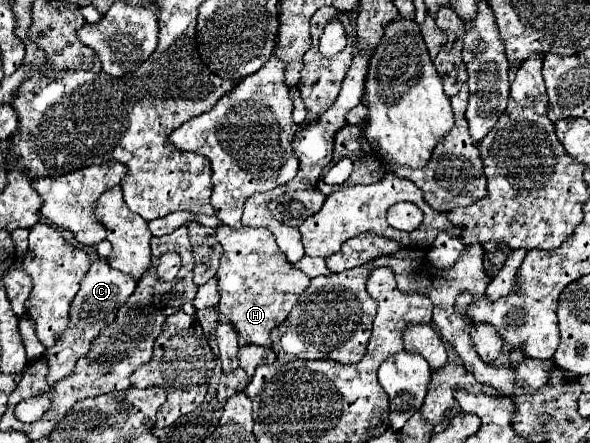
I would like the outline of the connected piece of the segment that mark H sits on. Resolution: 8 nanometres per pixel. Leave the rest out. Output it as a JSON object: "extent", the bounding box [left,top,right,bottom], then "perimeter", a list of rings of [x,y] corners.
{"extent":[217,224,311,348],"perimeter":[[[221,224],[217,226],[217,240],[223,246],[221,266],[217,270],[221,294],[219,310],[249,344],[267,348],[271,346],[271,330],[287,318],[299,296],[307,290],[311,278],[285,260],[275,236],[263,226],[231,228]]]}

